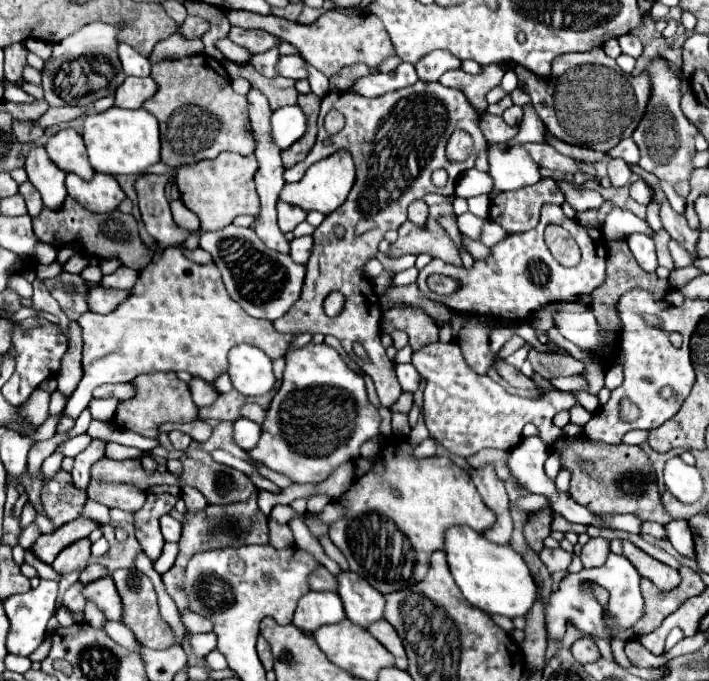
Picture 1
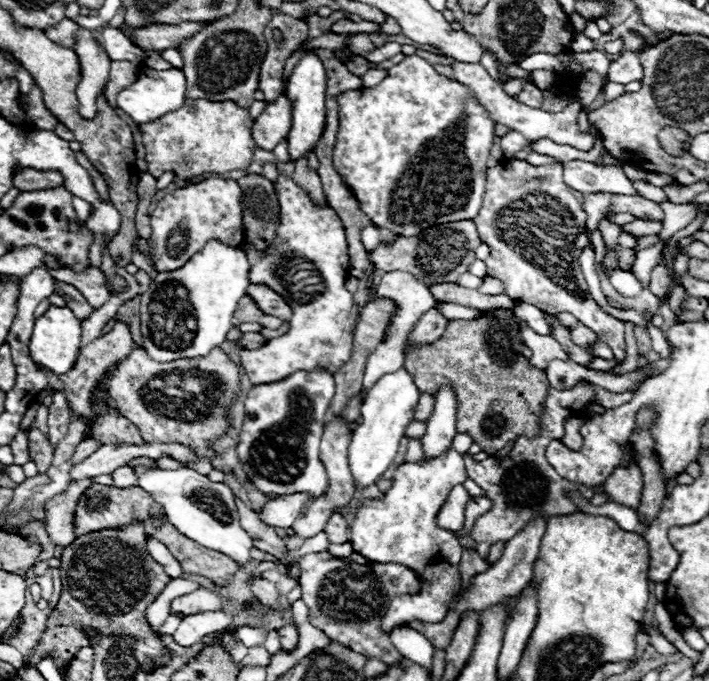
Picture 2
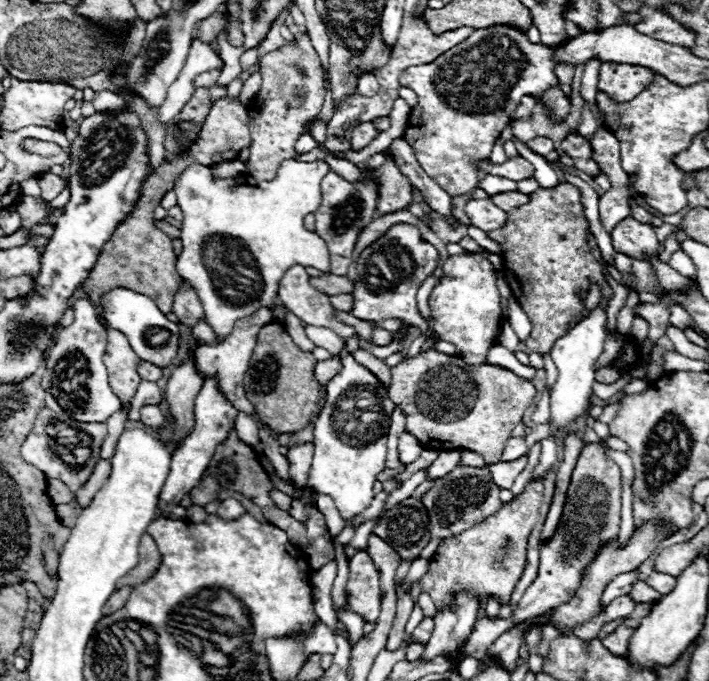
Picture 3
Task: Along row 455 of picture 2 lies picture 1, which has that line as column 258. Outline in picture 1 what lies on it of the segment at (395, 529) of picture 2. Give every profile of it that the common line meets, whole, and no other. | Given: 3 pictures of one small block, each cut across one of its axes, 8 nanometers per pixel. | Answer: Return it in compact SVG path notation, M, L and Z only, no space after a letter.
M324 342L306 344L304 348L290 352L286 356L286 370L284 370L282 386L278 394L274 396L270 408L266 410L266 420L262 424L260 442L248 454L254 462L260 462L268 466L270 470L286 474L296 484L324 482L338 466L342 466L344 462L356 460L360 446L366 440L382 434L380 424L382 424L382 418L378 414L378 408L374 408L368 402L364 378L358 372L350 370L332 346Z

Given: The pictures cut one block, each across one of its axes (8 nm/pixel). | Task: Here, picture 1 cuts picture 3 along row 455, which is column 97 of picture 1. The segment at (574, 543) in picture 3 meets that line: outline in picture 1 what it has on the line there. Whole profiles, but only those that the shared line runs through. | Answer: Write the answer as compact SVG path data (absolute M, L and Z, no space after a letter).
M100 578L88 586L84 586L84 596L94 600L96 606L104 612L108 620L122 620L124 610L122 610L122 598L112 582L112 578Z

